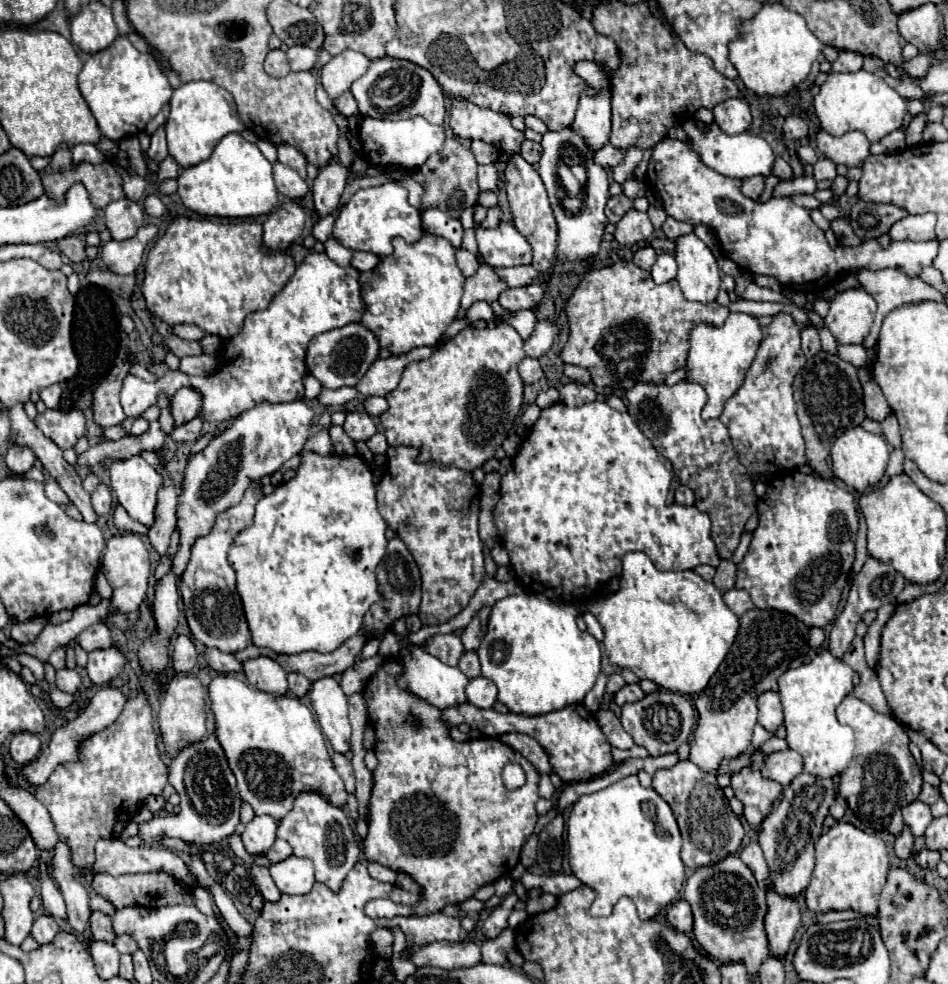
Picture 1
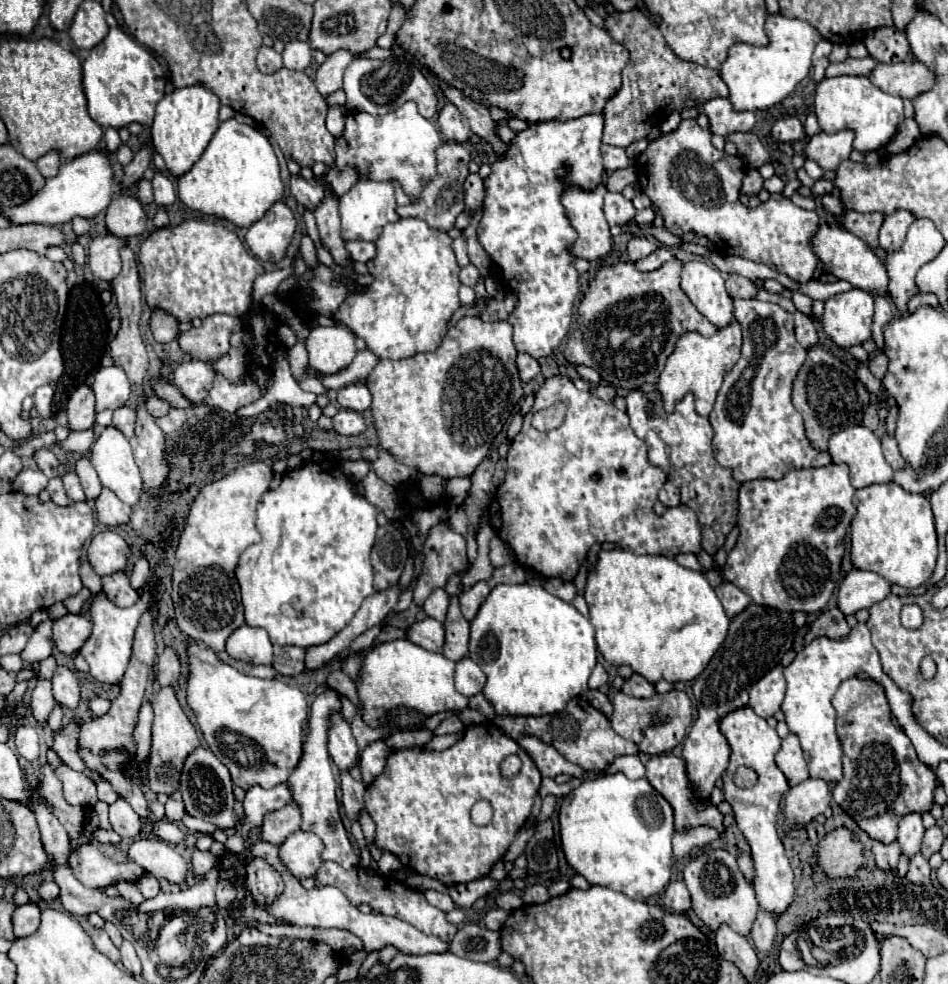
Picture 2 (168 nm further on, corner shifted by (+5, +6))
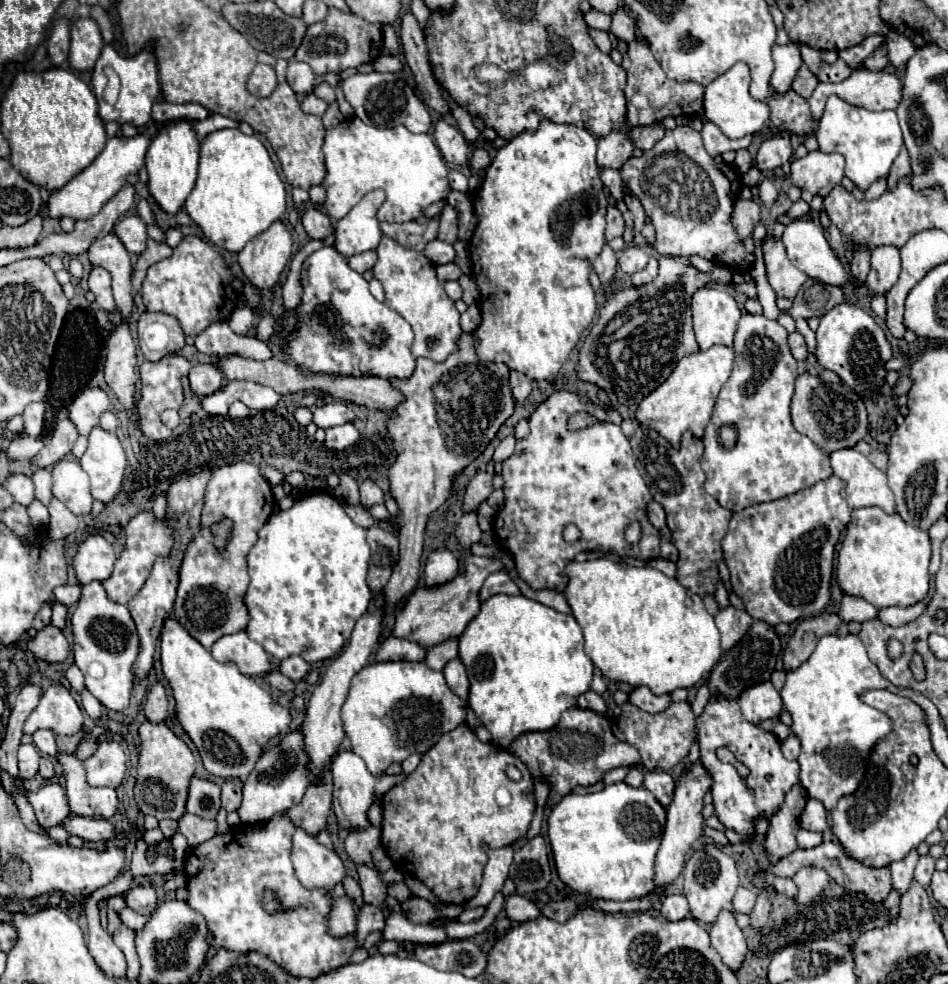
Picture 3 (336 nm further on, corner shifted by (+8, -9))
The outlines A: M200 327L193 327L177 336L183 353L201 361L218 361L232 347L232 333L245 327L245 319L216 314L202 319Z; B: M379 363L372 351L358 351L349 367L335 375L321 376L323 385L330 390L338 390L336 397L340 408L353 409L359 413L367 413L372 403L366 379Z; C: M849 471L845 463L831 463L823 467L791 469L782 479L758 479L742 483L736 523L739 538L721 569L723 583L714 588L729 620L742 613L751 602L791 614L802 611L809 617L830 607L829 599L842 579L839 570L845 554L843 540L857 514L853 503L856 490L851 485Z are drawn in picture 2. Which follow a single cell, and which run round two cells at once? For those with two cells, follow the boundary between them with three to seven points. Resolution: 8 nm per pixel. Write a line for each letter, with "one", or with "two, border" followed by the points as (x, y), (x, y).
A: one
B: two, border (365, 382), (353, 382), (338, 390)
C: two, border (724, 580), (728, 580), (738, 586), (752, 601)

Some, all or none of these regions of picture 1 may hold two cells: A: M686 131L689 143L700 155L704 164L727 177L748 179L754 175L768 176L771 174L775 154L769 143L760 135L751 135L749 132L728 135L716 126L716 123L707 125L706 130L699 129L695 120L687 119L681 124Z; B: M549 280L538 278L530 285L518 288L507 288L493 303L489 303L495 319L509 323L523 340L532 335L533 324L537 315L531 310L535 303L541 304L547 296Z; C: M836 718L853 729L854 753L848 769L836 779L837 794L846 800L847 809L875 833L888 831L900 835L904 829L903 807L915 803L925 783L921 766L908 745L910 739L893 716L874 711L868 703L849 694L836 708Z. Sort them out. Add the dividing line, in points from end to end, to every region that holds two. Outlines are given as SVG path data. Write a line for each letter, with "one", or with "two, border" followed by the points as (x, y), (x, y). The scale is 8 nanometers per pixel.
A: one
B: two, border (497, 300), (507, 308), (530, 309)
C: one

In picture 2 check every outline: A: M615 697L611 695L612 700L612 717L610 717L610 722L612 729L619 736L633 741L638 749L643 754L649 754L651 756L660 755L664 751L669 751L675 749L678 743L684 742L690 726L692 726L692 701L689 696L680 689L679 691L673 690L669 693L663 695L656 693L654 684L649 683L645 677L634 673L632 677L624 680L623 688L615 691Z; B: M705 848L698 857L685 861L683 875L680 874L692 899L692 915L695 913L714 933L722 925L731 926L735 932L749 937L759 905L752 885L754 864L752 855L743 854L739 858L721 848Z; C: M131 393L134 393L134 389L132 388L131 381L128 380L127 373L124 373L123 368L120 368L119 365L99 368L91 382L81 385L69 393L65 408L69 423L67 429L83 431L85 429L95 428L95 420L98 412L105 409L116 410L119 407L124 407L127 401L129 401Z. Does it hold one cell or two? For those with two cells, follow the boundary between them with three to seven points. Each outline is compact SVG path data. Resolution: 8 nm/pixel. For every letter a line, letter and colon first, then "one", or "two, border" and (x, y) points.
A: two, border (619, 690), (636, 697), (648, 697), (655, 691)
B: two, border (737, 858), (738, 868), (751, 882)
C: two, border (89, 383), (94, 395), (95, 408), (98, 411)

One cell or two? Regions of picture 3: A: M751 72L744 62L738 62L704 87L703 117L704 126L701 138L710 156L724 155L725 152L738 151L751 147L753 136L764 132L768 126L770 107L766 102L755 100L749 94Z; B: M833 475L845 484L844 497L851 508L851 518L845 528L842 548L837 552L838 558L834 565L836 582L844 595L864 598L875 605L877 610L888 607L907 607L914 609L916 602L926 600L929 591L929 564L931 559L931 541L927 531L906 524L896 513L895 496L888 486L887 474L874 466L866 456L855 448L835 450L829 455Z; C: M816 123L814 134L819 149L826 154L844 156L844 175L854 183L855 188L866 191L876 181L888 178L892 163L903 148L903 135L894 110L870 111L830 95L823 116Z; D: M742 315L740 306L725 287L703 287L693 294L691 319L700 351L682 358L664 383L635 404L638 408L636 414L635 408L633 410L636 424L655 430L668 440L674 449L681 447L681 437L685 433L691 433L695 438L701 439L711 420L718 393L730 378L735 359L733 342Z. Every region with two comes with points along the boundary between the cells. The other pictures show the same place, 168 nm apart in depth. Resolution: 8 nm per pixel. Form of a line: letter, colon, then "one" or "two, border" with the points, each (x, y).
A: two, border (704, 120), (711, 121), (725, 135), (731, 138), (747, 134), (753, 135)
B: two, border (851, 509), (876, 506), (888, 513), (895, 513)
C: one
D: two, border (732, 347), (714, 344), (700, 351)

